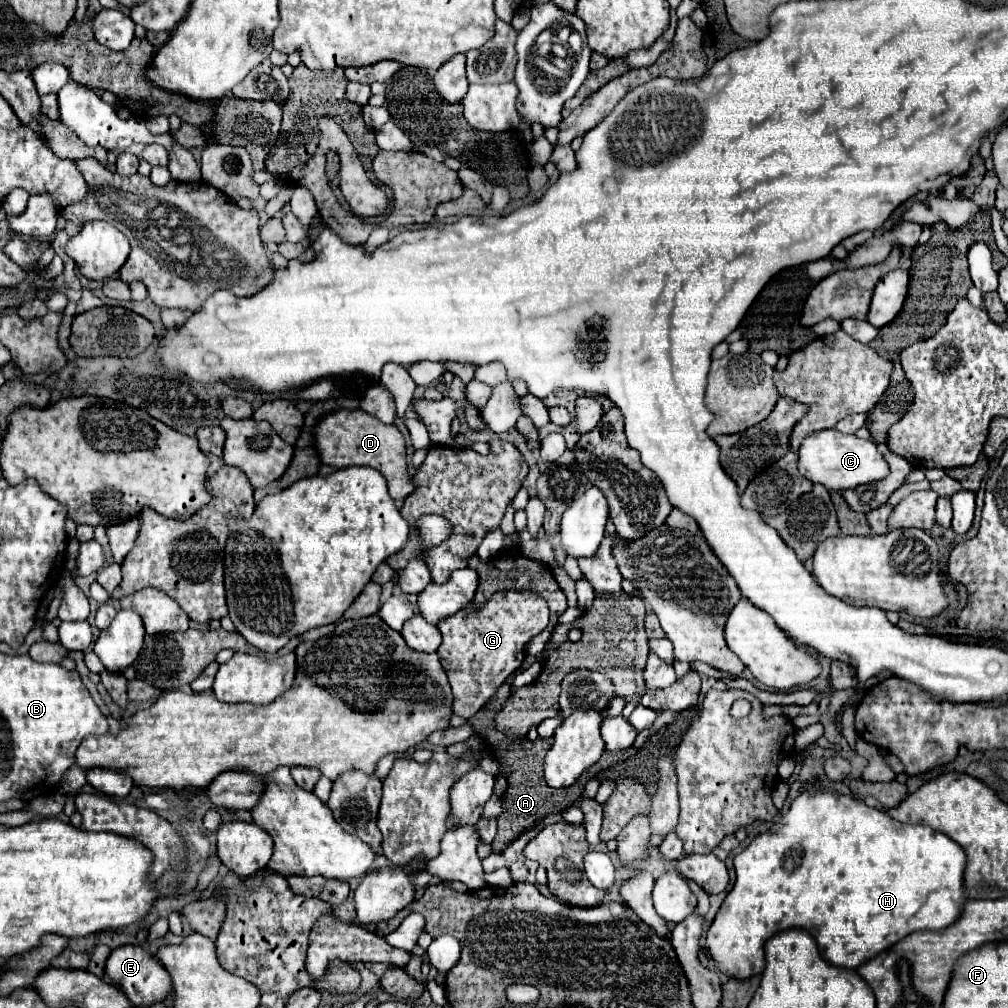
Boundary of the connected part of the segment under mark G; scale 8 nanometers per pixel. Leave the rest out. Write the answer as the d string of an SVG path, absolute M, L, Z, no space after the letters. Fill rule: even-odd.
M526 588L500 590L480 608L468 604L454 616L438 622L438 630L442 632L438 656L454 692L454 714L472 718L496 694L502 682L520 668L528 642L546 626L546 600Z

